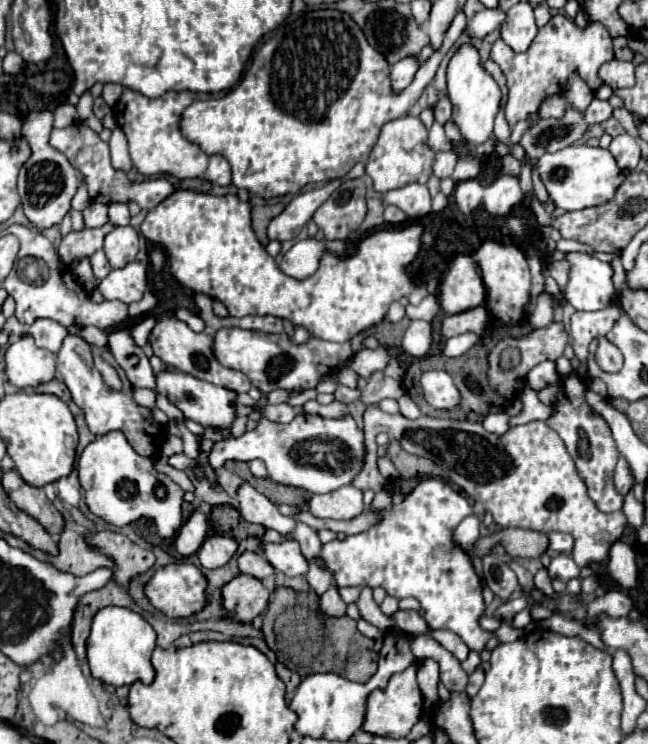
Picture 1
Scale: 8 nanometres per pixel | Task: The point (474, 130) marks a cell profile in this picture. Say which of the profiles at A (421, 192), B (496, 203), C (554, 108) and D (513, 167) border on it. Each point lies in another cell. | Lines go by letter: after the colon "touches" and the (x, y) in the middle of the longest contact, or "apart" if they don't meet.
A: apart
B: apart
C: apart
D: apart

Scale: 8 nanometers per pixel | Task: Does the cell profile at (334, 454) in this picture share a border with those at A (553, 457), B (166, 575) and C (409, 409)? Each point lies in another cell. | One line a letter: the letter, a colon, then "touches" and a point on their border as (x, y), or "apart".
A: touches (365, 455)
B: apart
C: apart

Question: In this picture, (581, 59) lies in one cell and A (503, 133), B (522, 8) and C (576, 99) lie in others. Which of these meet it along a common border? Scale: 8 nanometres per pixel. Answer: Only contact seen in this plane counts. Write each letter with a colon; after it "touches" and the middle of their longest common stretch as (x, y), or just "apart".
A: touches (505, 119)
B: touches (519, 51)
C: touches (581, 78)

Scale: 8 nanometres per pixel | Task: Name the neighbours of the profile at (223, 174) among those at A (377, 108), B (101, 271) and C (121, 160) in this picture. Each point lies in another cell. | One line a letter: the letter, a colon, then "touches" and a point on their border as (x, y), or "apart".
A: touches (226, 161)
B: apart
C: apart

